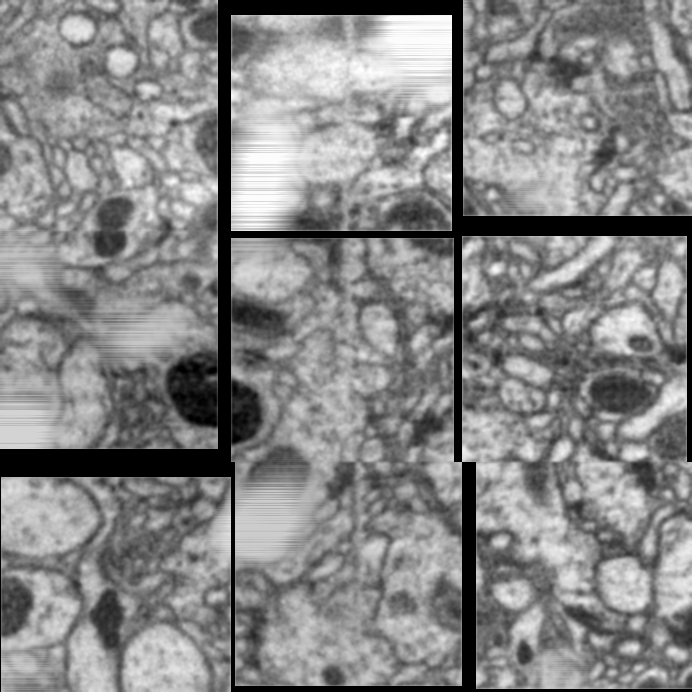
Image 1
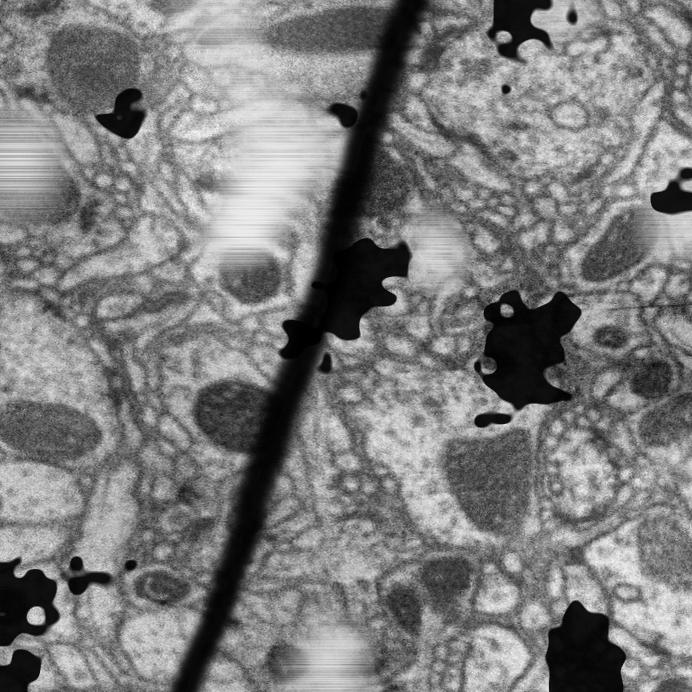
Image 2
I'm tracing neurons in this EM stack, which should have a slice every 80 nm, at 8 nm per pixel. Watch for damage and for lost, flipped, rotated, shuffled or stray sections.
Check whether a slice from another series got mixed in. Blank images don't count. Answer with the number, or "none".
none

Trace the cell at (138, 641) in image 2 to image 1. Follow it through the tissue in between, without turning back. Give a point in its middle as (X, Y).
(164, 677)

